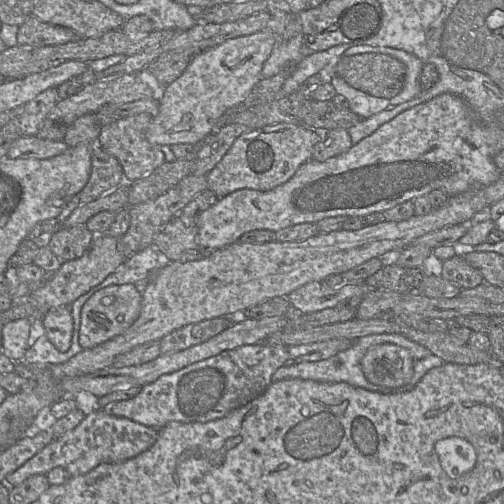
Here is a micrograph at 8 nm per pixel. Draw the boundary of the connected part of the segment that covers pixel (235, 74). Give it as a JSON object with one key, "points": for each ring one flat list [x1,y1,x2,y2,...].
{"points":[[268,29,229,39,218,46,196,54,179,78,164,86,158,95,159,111,146,130,153,145,198,145,211,133,216,121,230,108,243,104,253,87,262,79,262,69,275,45,275,34]]}

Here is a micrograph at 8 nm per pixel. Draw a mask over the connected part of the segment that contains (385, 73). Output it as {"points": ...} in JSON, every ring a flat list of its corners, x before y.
{"points":[[364,53,341,56,335,74,357,90,390,100,402,91,407,67,388,54]]}

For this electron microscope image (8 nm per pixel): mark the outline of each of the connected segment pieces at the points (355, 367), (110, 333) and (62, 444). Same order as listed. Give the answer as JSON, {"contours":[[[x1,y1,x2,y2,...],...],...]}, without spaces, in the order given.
{"contours":[[[383,333,383,334,373,334,365,337,361,337,357,339,354,344,336,355,322,361,315,362,301,362,292,365,279,367,273,374,272,382,287,380,287,379,304,379,304,380,314,380,318,382,327,382,327,383,347,383,354,387,363,388,369,391,379,392,383,394,393,393,395,390,373,385,370,383,364,376,361,369,361,359,368,351,368,349,374,345,380,344,394,344,405,348,409,351,414,360,424,359,430,355,432,355,431,351,429,351,424,346,409,340,408,338,400,335,400,334,392,334,392,333]],[[135,284,110,285,95,292,81,309,79,344,93,348,127,330,138,318,142,296]],[[95,411,81,421,74,429,47,444,4,480,9,487,15,487,35,474,46,475,51,469,61,467,69,477,83,475,103,463,120,463,132,459,153,446,160,429,144,426,123,417]]]}

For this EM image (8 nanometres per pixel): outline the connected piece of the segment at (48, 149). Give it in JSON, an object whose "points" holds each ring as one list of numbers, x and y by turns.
{"points":[[20,136,10,146,7,156,12,159,48,159,69,148,62,141,42,139,37,136]]}

